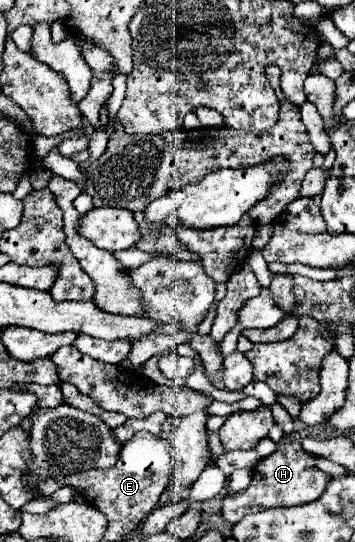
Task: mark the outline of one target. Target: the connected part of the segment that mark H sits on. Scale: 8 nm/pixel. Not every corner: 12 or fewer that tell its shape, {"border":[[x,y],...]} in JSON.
{"border":[[300,443],[258,461],[248,489],[224,497],[222,515],[304,505],[328,475]]}

